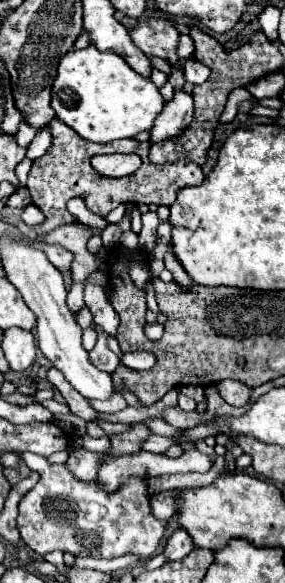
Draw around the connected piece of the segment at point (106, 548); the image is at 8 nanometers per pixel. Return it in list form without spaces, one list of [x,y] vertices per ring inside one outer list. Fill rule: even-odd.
[[[24,452],[22,456],[26,466],[40,474],[38,484],[18,504],[18,530],[30,550],[40,556],[60,550],[92,558],[118,558],[124,554],[150,558],[156,554],[168,520],[154,518],[146,480],[132,476],[116,492],[108,494],[102,486],[98,490],[98,478],[84,482],[72,476],[64,464],[50,464],[34,452]]]

